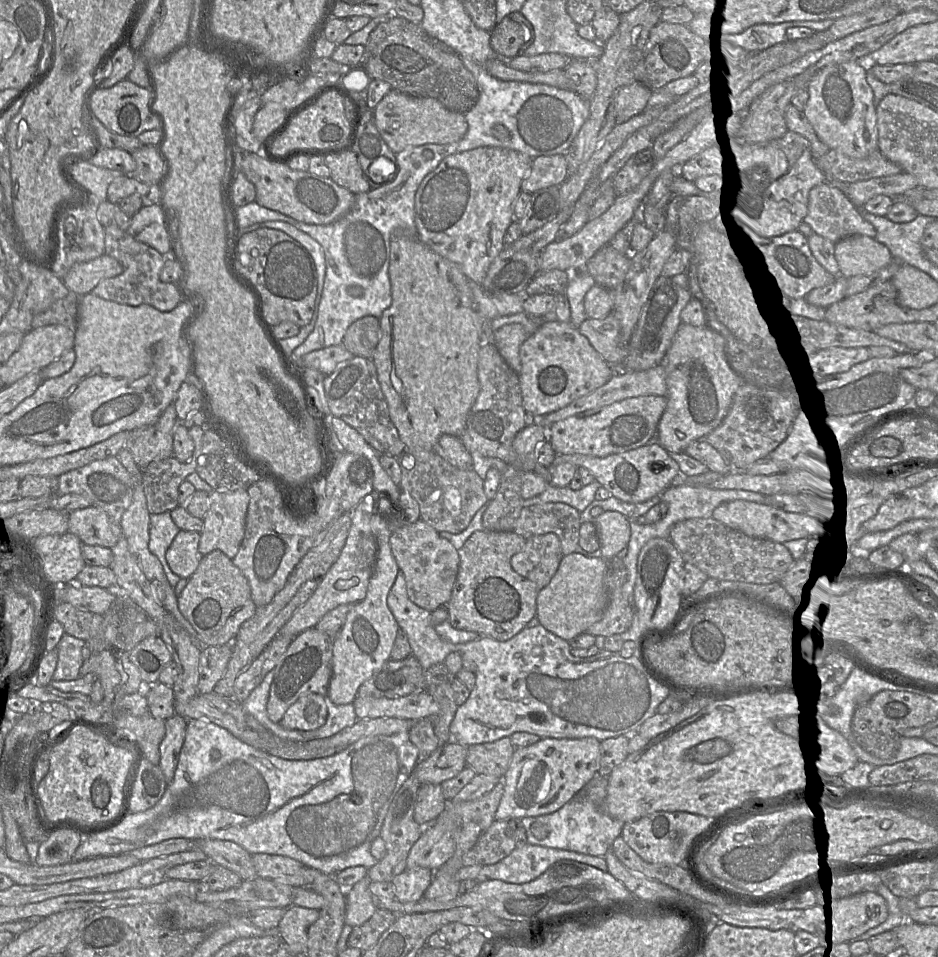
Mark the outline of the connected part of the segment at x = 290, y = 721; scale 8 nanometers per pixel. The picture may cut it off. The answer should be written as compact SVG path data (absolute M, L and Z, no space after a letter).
M309 693L289 707L279 724L289 730L316 730L325 724L327 715L324 696Z

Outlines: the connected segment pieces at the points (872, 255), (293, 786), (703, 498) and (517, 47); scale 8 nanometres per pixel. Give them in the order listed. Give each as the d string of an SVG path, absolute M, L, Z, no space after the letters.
M852 235L836 242L835 258L840 268L839 275L846 278L877 273L892 262L889 249L875 238L865 235Z
M191 719L188 720L185 740L180 751L174 779L168 784L161 799L153 807L143 812L130 813L119 825L110 830L83 837L82 842L75 851L73 861L78 862L95 857L127 854L132 850L157 844L164 840L185 838L191 841L198 841L199 839L232 841L243 847L250 854L265 853L287 856L308 867L318 869L327 875L335 875L338 872L353 866L364 866L369 869L378 862L370 852L371 843L380 835L385 816L394 796L403 783L413 773L414 768L418 763L418 754L419 750L417 746L409 739L409 731L404 731L393 735L363 737L344 750L331 756L310 760L289 760L258 750L237 739L227 729L208 720Z
M681 472L678 473L678 475L673 480L671 487L666 489L660 496L654 497L650 500L647 500L642 503L636 504L635 507L635 515L634 517L640 517L644 518L644 515L647 513L647 511L653 507L658 502L664 502L667 506L667 514L666 516L654 523L654 524L647 524L647 523L640 523L638 521L632 521L630 522L630 540L628 543L628 546L626 549L623 549L617 556L622 560L622 565L625 567L627 571L626 581L623 585L623 595L629 600L630 603L633 604L633 594L634 594L634 586L636 582L636 576L637 576L637 561L638 556L643 548L643 546L651 539L653 538L662 538L662 539L669 539L670 537L670 531L674 525L680 524L678 522L684 521L684 520L694 520L694 519L707 519L712 518L713 511L716 507L718 507L722 503L726 502L732 502L736 500L746 500L746 501L754 501L754 503L762 503L764 504L764 496L769 495L763 495L756 492L746 491L746 490L734 490L734 489L727 489L727 490L718 490L718 489L711 489L704 486L693 486L688 484L688 477Z
M520 12L506 15L491 31L491 47L498 58L506 61L525 56L533 41L533 27Z

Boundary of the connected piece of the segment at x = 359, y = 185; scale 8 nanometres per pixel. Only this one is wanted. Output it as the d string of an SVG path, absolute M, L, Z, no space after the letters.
M354 151L328 156L325 158L325 165L330 170L330 178L339 186L354 194L371 190Z

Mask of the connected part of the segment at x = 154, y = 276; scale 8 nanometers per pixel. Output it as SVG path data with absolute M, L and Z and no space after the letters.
M117 225L104 227L104 234L105 254L119 261L124 271L116 277L100 281L91 293L120 304L130 306L147 304L161 312L173 310L180 303L179 294L173 283L160 280L160 272L166 257L147 244L136 241L127 231L121 230Z

